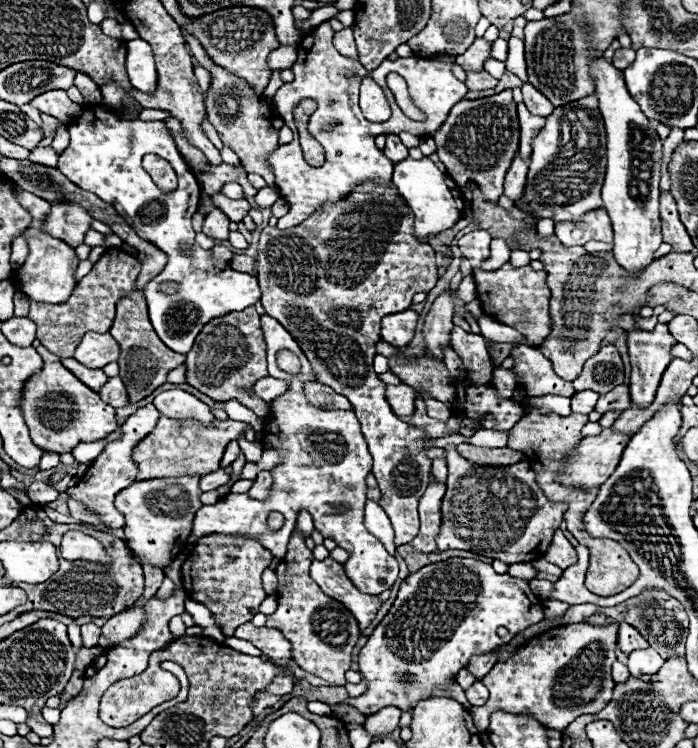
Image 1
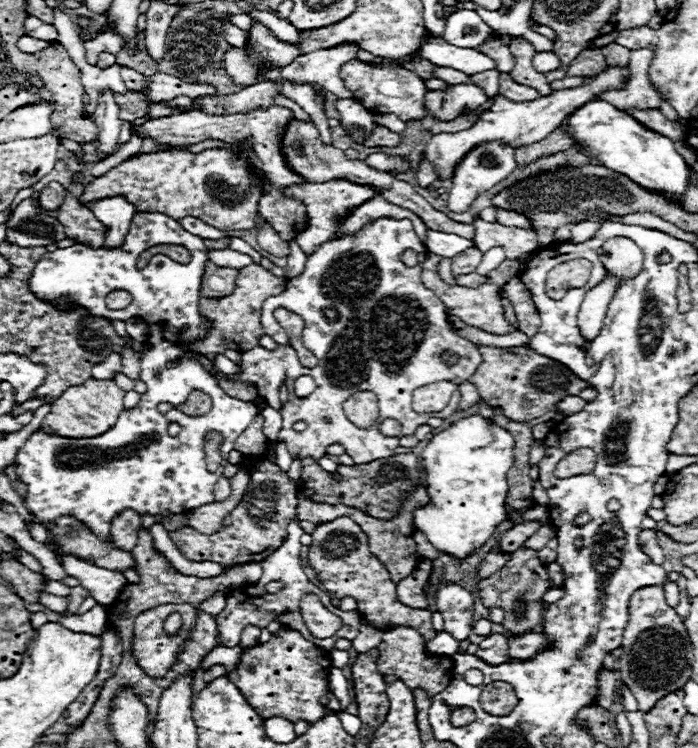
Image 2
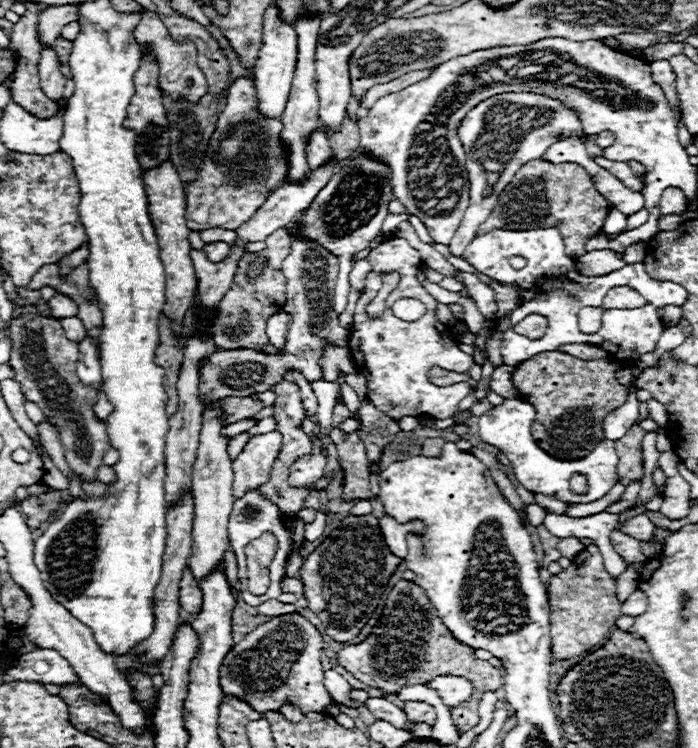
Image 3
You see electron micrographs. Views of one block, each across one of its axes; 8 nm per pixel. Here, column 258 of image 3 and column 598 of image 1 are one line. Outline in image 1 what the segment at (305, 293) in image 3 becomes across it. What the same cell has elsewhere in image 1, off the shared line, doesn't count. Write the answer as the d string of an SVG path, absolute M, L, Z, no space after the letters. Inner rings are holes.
M612 344L602 346L596 356L586 360L580 378L572 384L578 392L590 388L600 394L606 394L612 388L624 384L624 364L618 350Z

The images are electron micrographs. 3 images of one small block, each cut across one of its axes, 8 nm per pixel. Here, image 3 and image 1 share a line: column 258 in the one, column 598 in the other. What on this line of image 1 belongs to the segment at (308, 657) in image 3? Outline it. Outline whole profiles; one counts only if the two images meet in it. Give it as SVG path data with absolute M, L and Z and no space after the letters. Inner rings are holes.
M586 622L552 628L534 636L526 646L518 648L508 660L498 662L484 678L490 698L484 706L470 710L474 724L484 732L496 710L530 714L548 728L564 730L582 714L596 714L612 700L612 664L616 660L618 624L592 626Z

